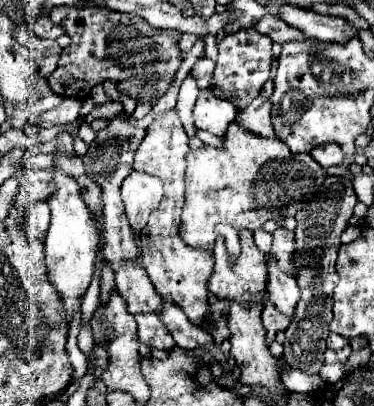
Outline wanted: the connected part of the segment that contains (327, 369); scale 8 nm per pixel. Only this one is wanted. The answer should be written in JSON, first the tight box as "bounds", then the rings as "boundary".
{"bounds":[320,364,344,386],"boundary":[[[324,364],[324,368],[320,370],[320,378],[330,386],[340,382],[342,376],[344,376],[344,366],[342,364]]]}

